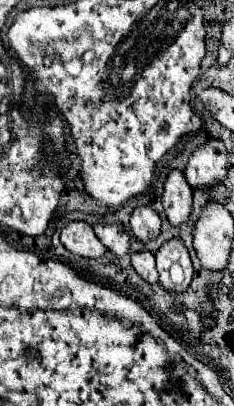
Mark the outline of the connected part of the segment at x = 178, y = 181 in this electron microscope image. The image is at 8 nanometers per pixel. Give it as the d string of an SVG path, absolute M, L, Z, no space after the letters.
M174 169L168 173L164 181L162 203L164 203L166 217L174 227L180 227L188 219L192 209L192 187L188 185L182 171Z

